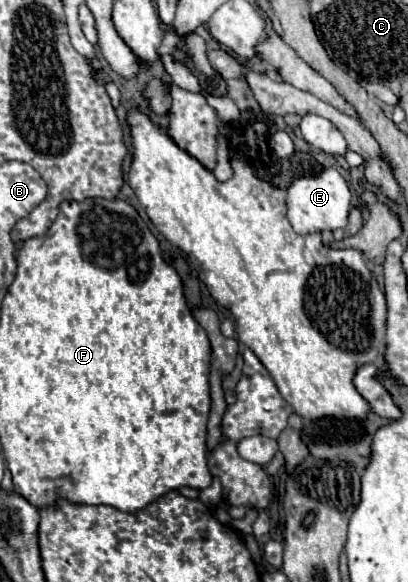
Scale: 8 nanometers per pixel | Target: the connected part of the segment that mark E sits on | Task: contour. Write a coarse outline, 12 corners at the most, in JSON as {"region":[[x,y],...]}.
{"region":[[335,167],[293,179],[295,233],[347,225],[351,191]]}

